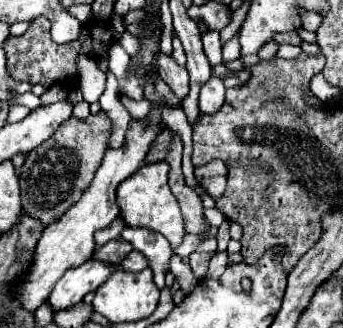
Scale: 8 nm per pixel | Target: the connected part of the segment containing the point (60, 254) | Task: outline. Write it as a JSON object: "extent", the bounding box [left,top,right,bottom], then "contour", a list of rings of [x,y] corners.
{"extent":[19,77,181,311],"contour":[[[159,77],[155,79],[155,93],[161,97],[161,101],[151,101],[151,111],[147,113],[147,117],[131,119],[127,133],[125,133],[123,147],[119,147],[119,149],[109,147],[105,151],[101,165],[97,167],[89,187],[83,191],[79,201],[73,203],[55,223],[45,227],[45,231],[35,247],[35,263],[29,271],[27,281],[23,283],[23,287],[19,291],[19,301],[29,311],[35,311],[47,299],[47,295],[51,293],[51,287],[63,277],[63,273],[69,267],[77,267],[83,261],[91,259],[91,255],[95,251],[95,239],[93,239],[95,231],[107,227],[119,215],[119,207],[115,203],[115,189],[121,181],[125,181],[127,177],[131,177],[135,171],[139,171],[145,165],[145,157],[161,131],[161,121],[163,121],[161,107],[169,107],[169,109],[181,107],[179,97]]]}

